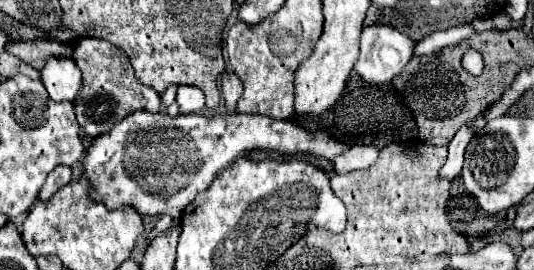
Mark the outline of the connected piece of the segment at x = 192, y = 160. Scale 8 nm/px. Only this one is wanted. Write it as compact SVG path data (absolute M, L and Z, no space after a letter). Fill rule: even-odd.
M136 111L128 115L122 123L116 125L116 129L100 135L92 147L86 153L84 161L84 173L92 181L92 197L96 201L104 201L108 209L118 209L122 205L132 205L142 215L170 215L180 217L180 213L186 209L186 205L204 191L214 177L226 169L230 163L236 161L236 157L244 155L252 149L264 149L264 151L278 151L286 155L294 153L314 153L322 159L334 161L336 155L342 155L350 149L350 145L336 141L328 131L308 131L294 121L276 121L270 117L264 117L260 113L224 113L214 117L204 115L178 115L170 117L166 113L148 113L148 111Z

